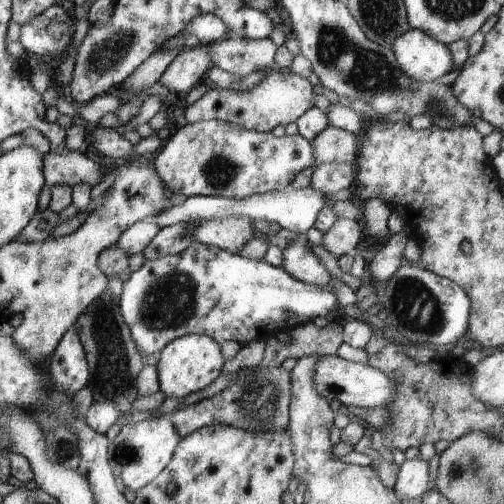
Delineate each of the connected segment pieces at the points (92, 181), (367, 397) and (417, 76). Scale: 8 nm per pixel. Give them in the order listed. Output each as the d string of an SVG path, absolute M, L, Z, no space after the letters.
M49 151L44 154L45 184L74 187L78 182L83 182L94 187L105 179L102 167L82 151Z
M337 355L320 357L316 372L314 372L314 386L318 394L326 400L338 400L345 408L350 406L363 408L385 407L396 394L396 384L390 376L382 370L377 370L370 364L361 364L343 360Z
M411 29L398 36L392 45L398 66L414 80L431 82L453 71L449 46L430 38L422 30Z

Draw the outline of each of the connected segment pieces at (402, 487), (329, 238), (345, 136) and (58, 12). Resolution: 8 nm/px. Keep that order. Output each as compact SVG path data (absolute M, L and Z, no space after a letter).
M421 457L408 459L399 466L394 492L404 502L412 498L421 498L422 494L429 490L428 484L430 484L428 462L422 460Z
M340 218L328 232L324 233L321 246L324 246L334 256L345 256L362 241L362 226L358 221Z
M328 126L320 136L311 141L314 144L316 163L354 164L358 154L358 144L352 144L354 140L356 138L350 132Z
M61 4L50 6L45 13L17 28L17 39L24 49L38 56L62 56L68 50L70 38L70 18Z

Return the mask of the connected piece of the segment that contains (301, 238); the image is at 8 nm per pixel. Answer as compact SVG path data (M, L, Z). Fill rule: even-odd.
M298 233L298 238L286 250L282 250L284 261L281 268L300 282L324 288L334 278L326 270L326 264L312 252L310 245L306 234Z

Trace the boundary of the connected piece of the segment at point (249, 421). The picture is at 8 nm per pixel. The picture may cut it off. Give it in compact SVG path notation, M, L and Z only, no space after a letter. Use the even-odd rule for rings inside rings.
M257 366L238 370L237 373L236 380L222 392L170 414L170 420L178 428L178 434L186 437L204 426L216 424L242 428L246 432L278 432L287 429L290 424L290 402L293 398L293 379L290 378L290 372L282 366Z

